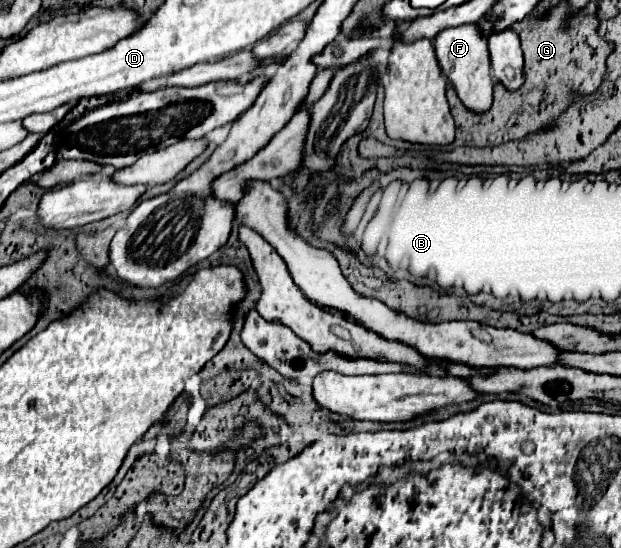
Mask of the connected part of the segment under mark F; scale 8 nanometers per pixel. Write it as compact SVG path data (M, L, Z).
M466 24L456 28L446 28L436 36L436 58L440 62L440 68L446 72L448 80L454 84L458 98L464 102L466 108L472 108L474 112L484 112L492 104L492 74L490 74L490 54L488 54L488 42L482 34L478 24Z

